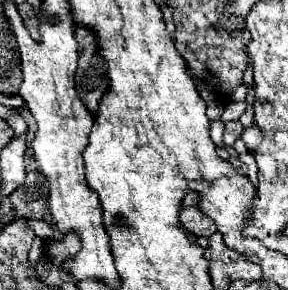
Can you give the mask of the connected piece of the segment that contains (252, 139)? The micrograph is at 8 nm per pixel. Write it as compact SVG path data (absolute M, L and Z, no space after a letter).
M248 127L248 129L244 129L244 133L242 133L242 141L246 143L246 147L248 149L256 149L258 147L258 143L260 143L260 137L262 137L262 133L260 133L260 129L258 127Z

